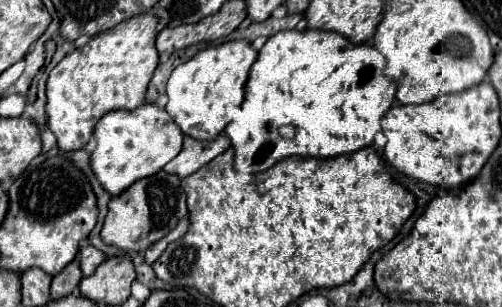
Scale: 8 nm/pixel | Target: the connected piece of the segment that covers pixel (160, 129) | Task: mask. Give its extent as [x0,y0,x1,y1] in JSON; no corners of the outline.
[90,105,182,197]

